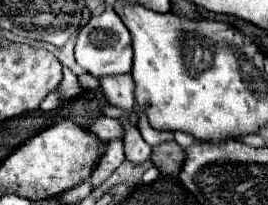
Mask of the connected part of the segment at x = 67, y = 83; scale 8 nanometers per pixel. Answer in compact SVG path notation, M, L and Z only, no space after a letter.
M65 66L63 68L63 80L61 80L61 96L63 98L73 98L73 96L79 96L81 94L81 86L77 82L77 76Z

